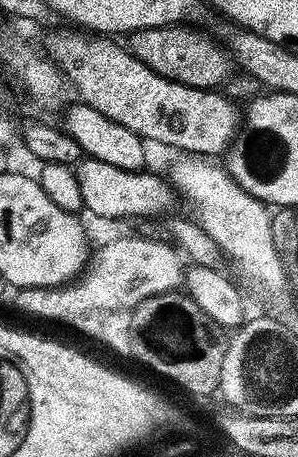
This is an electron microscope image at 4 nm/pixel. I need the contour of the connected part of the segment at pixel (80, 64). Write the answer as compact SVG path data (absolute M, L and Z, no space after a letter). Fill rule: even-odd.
M64 27L55 29L43 37L42 52L60 70L66 82L79 93L80 102L94 107L100 114L112 121L127 127L141 136L146 142L159 143L184 154L197 154L206 157L217 157L224 154L229 143L235 139L241 125L241 113L234 103L221 95L218 90L187 87L175 83L165 76L151 70L145 63L140 63L128 53L121 44L117 45L112 38L103 35L92 35L77 29Z

